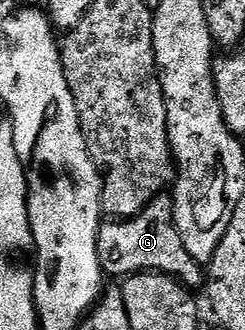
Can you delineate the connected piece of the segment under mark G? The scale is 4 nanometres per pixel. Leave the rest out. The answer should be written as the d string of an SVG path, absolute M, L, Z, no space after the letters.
M168 194L156 196L136 216L129 220L109 219L98 230L98 258L100 267L109 277L127 278L135 272L165 272L179 280L189 290L203 289L206 284L205 269L182 246L178 226L174 222L174 206Z

